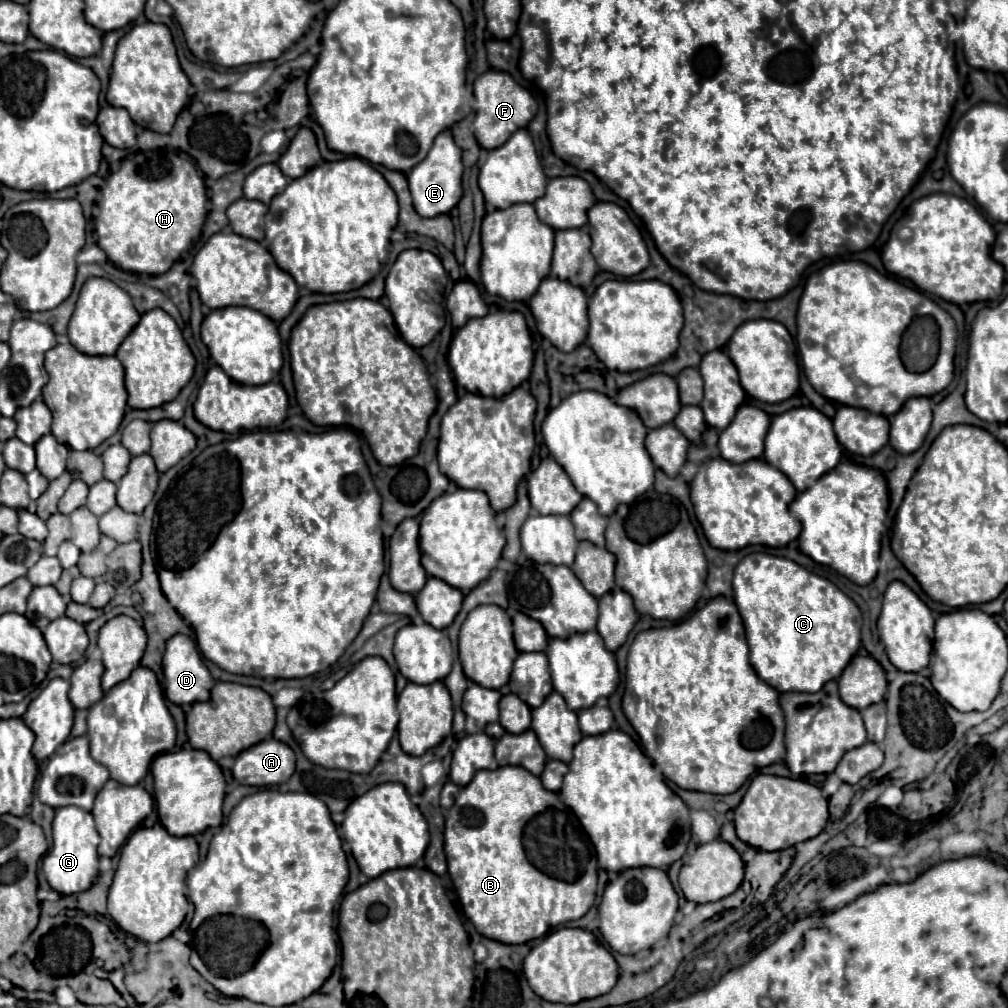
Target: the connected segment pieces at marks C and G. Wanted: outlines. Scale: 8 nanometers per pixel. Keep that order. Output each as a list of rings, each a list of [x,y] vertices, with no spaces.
[[[764,552],[748,554],[734,570],[734,604],[744,622],[746,640],[750,646],[750,664],[760,680],[778,692],[818,692],[828,680],[838,680],[846,664],[860,648],[862,612],[840,592],[830,580],[798,566],[788,558],[770,556]]]
[[[78,806],[58,808],[52,824],[52,848],[42,860],[42,872],[52,890],[64,896],[88,890],[98,874],[98,844],[100,836],[94,828],[94,818],[90,812],[84,812]]]

